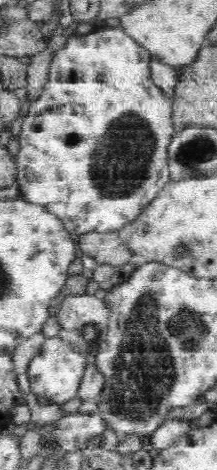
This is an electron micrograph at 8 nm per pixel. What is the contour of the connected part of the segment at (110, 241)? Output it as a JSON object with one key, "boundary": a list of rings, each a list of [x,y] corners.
{"boundary":[[[90,232],[78,238],[80,254],[91,256],[99,264],[120,267],[135,261],[133,254],[122,244],[117,232]]]}

